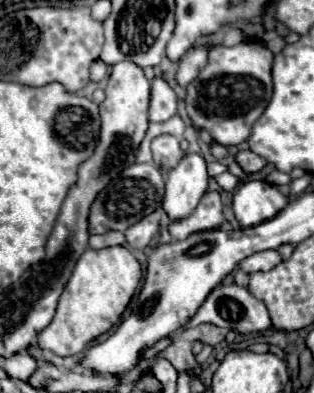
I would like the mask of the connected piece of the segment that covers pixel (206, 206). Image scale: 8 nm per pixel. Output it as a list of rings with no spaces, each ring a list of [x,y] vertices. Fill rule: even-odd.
[[[207,192],[195,212],[179,222],[169,224],[169,234],[173,240],[185,240],[187,236],[203,230],[215,230],[225,222],[223,210],[221,210],[221,198],[217,192]]]

